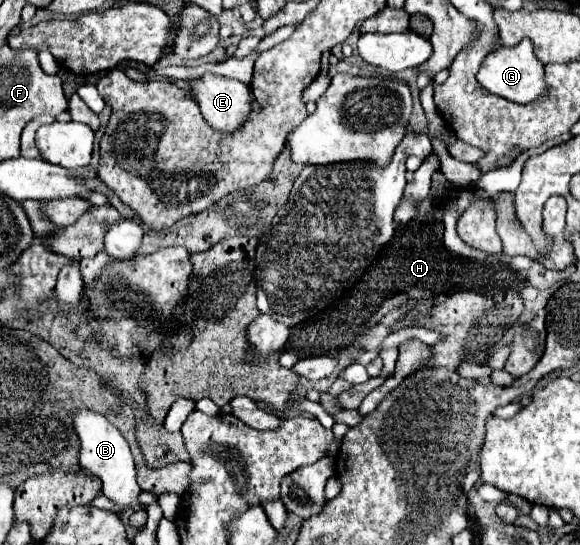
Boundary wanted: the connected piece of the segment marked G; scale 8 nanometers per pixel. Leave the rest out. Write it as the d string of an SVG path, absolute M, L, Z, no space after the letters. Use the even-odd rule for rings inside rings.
M523 38L517 46L511 46L511 48L501 46L499 50L489 52L477 72L477 82L491 94L497 94L497 96L501 96L509 102L517 102L517 104L527 104L545 94L543 64L539 64L539 60L535 58L533 46L527 38Z

